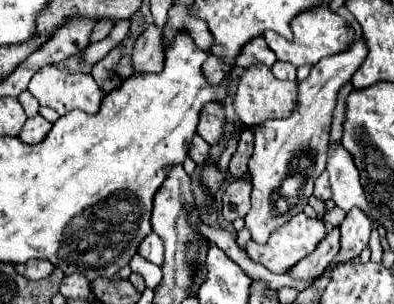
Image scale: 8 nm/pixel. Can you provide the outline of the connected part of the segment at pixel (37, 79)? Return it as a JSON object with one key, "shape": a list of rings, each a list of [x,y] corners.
{"shape":[[[56,66],[40,68],[32,76],[28,90],[38,98],[40,106],[54,108],[60,116],[74,108],[94,114],[102,102],[102,90],[92,74],[64,74]]]}

